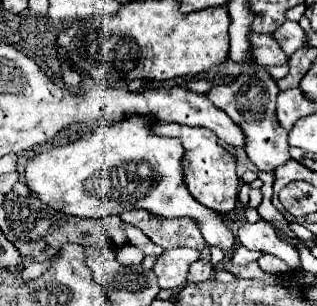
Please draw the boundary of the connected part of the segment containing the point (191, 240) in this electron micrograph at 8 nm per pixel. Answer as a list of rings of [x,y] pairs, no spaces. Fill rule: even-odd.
[[[144,209],[128,211],[120,217],[124,223],[130,223],[130,225],[142,229],[156,245],[160,245],[164,249],[172,249],[172,247],[202,249],[202,247],[206,247],[206,241],[202,237],[198,225],[188,217],[164,219],[164,217],[150,215]]]

